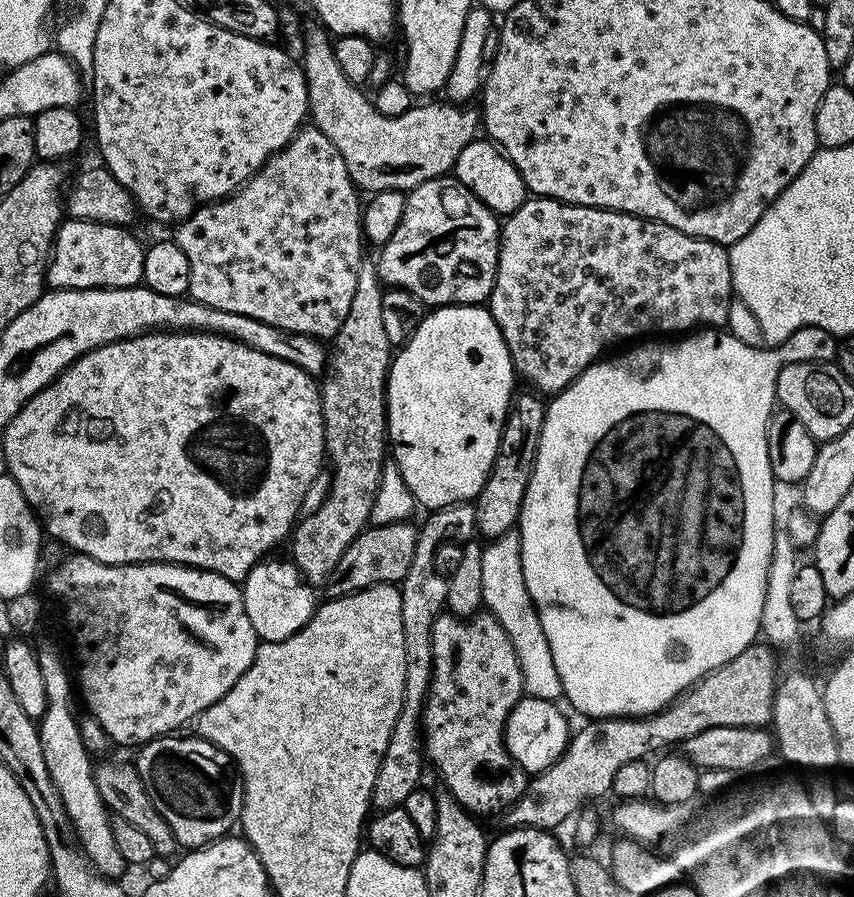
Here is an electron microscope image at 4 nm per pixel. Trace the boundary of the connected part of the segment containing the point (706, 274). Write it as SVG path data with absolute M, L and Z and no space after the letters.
M538 196L525 199L524 204L518 206L518 210L507 213L503 221L500 230L500 257L496 267L496 281L492 287L492 295L486 301L486 307L491 312L510 350L512 366L516 369L519 379L529 380L533 384L529 385L537 393L555 394L573 384L589 366L607 353L604 351L611 344L616 344L619 340L632 340L635 336L648 338L651 337L648 336L651 332L688 334L701 326L720 328L727 325L733 299L732 275L725 245L701 236L691 236L674 226L666 226L661 220L647 220L644 216L634 216L631 212L612 212L609 208L587 208L581 204L564 204L560 200L552 200L549 196Z

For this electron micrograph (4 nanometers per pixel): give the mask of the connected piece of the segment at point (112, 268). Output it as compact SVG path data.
M65 219L56 231L56 240L52 244L52 254L48 258L46 284L49 289L58 288L135 288L144 279L142 262L145 245L139 244L128 233L127 227L119 224L99 224L93 220Z

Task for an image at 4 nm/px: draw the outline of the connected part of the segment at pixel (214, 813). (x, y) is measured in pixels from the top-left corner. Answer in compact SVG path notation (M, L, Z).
M184 734L159 736L157 740L152 740L149 744L143 745L143 747L137 751L140 753L134 757L134 763L136 765L137 774L142 778L142 786L146 786L146 794L150 794L150 802L154 802L154 806L158 810L158 814L162 814L162 818L166 818L166 822L170 826L170 830L176 835L177 845L184 847L185 844L185 849L200 850L205 846L211 845L213 842L219 841L221 838L229 835L229 833L235 829L232 827L237 827L240 819L240 810L244 807L244 781L240 779L240 769L236 767L235 760L231 759L227 752L223 752L217 744L211 744L208 740L201 740L200 737L195 734L189 734L189 736L180 735Z

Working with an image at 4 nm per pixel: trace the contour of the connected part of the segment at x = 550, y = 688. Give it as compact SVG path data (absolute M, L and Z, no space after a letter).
M513 530L498 538L488 540L483 545L482 554L482 598L484 608L506 630L510 642L516 651L518 666L522 670L524 691L534 698L542 698L553 702L564 695L562 678L558 676L558 666L554 666L554 654L550 654L550 642L546 642L546 634L542 630L542 622L536 607L532 604L530 594L526 590L526 578L522 574L522 538L519 531Z

